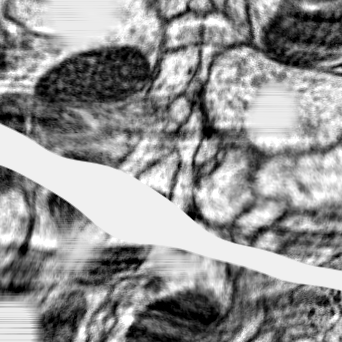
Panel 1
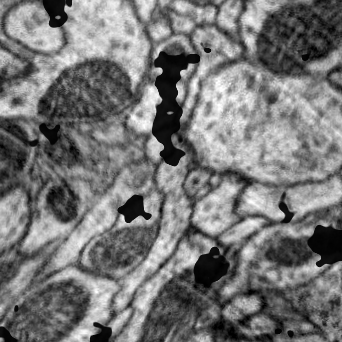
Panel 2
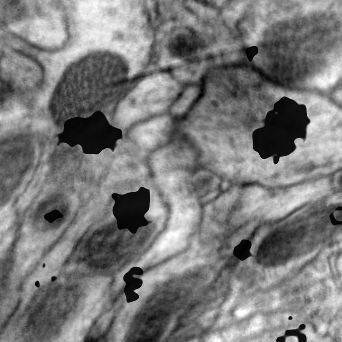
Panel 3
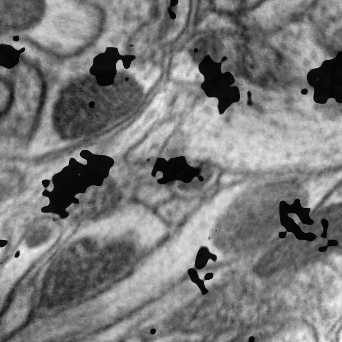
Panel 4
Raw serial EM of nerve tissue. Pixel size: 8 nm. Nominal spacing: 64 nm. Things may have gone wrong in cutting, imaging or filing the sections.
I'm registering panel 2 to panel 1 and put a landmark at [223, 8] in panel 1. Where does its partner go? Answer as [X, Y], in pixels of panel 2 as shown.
[210, 29]

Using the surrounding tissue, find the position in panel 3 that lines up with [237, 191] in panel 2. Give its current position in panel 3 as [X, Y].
[242, 194]

